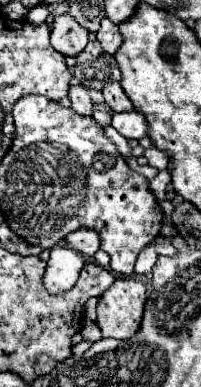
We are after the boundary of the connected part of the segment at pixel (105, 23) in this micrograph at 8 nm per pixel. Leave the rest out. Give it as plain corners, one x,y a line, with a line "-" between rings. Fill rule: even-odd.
108,17
102,19
102,27
98,31
98,41
104,45
104,51
106,53
116,53
122,45
122,35
120,35
120,29
116,23
108,21

